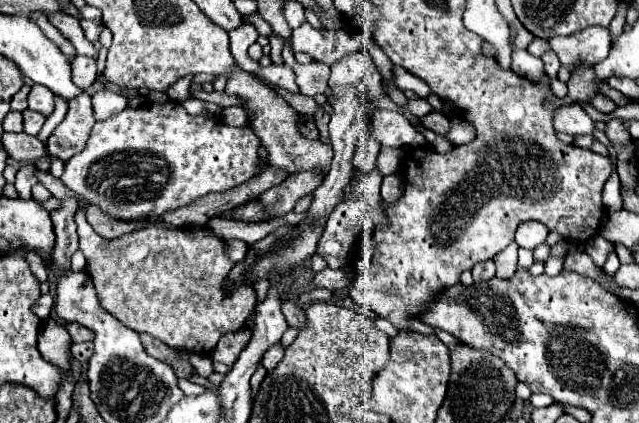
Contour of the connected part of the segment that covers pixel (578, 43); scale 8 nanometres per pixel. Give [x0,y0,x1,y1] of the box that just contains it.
[548,27,610,69]

